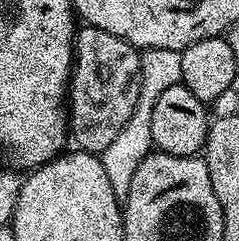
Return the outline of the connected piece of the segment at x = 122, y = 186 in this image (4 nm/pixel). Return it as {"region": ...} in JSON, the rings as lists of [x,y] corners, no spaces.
{"region":[[[155,48],[154,50],[146,50],[141,54],[141,87],[139,88],[139,100],[135,104],[135,112],[131,116],[131,120],[127,120],[127,124],[123,124],[123,131],[115,136],[115,140],[99,156],[107,180],[110,181],[111,190],[115,192],[117,202],[122,204],[125,202],[136,169],[152,151],[151,108],[155,108],[155,100],[159,100],[159,96],[163,96],[163,92],[167,92],[167,88],[181,85],[182,76],[181,52]]]}

